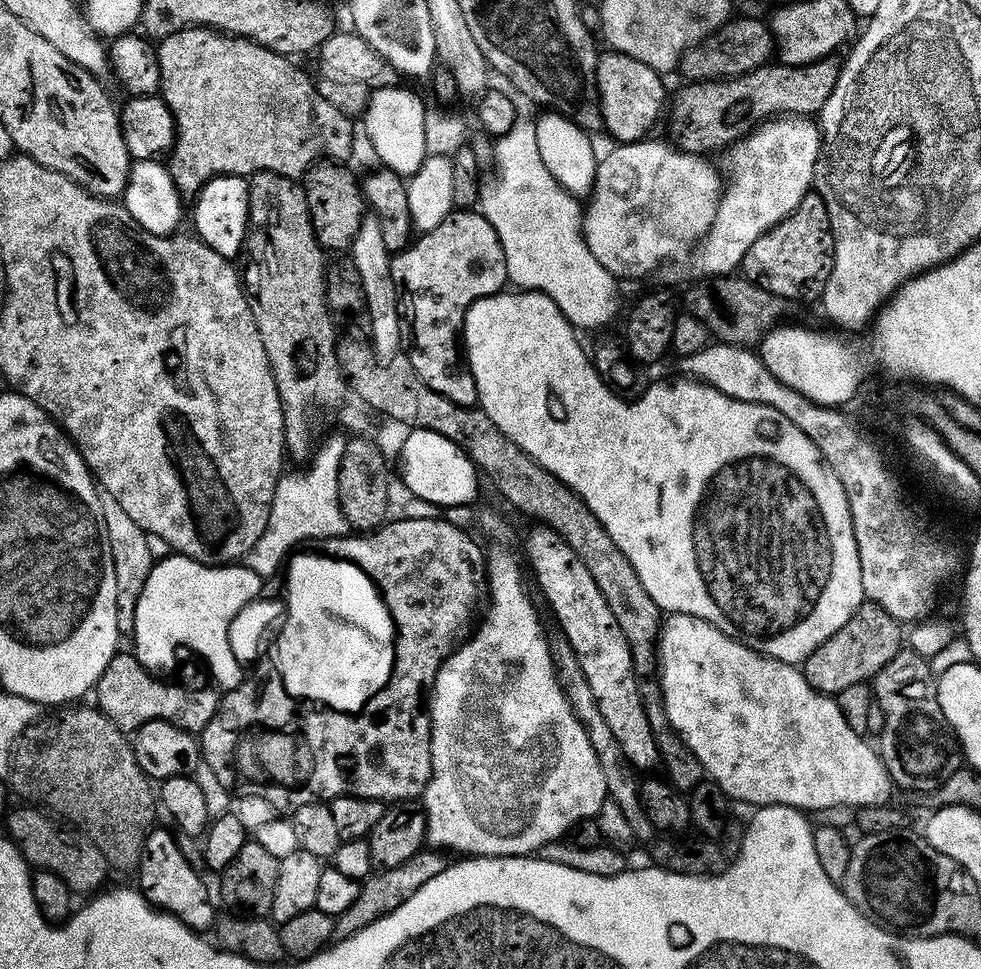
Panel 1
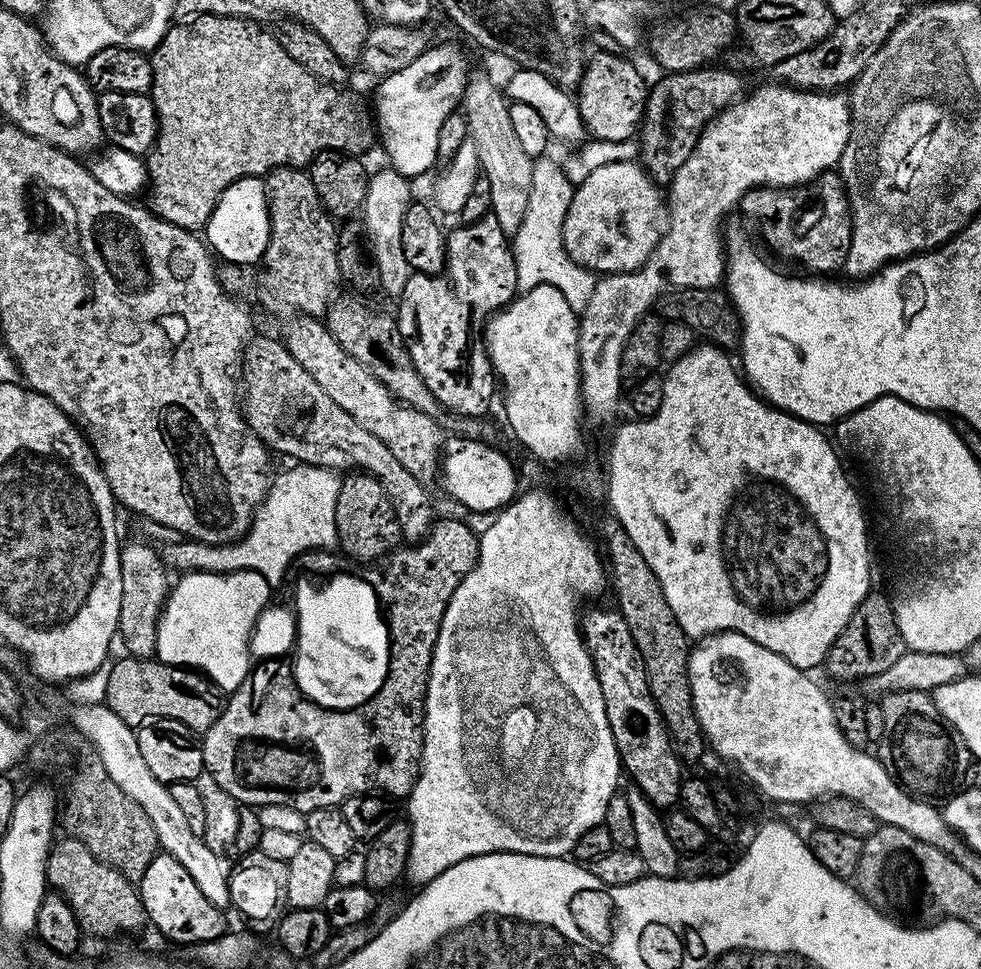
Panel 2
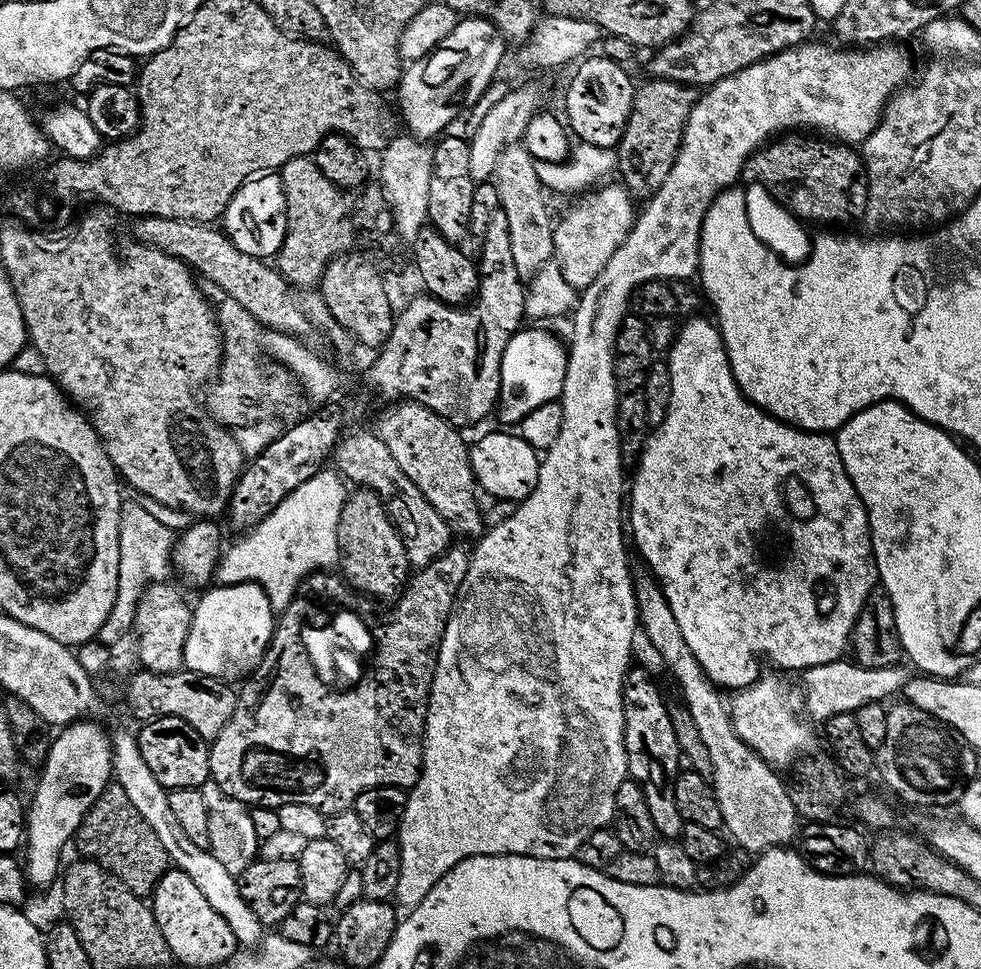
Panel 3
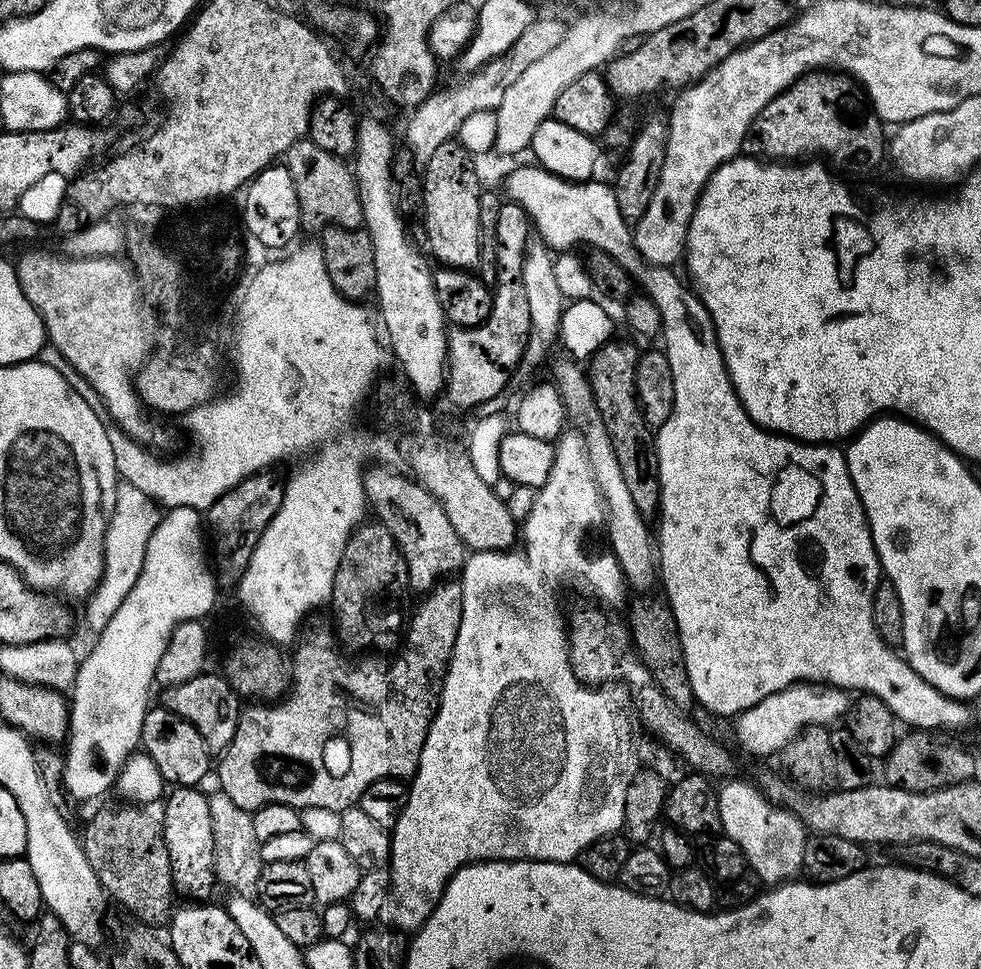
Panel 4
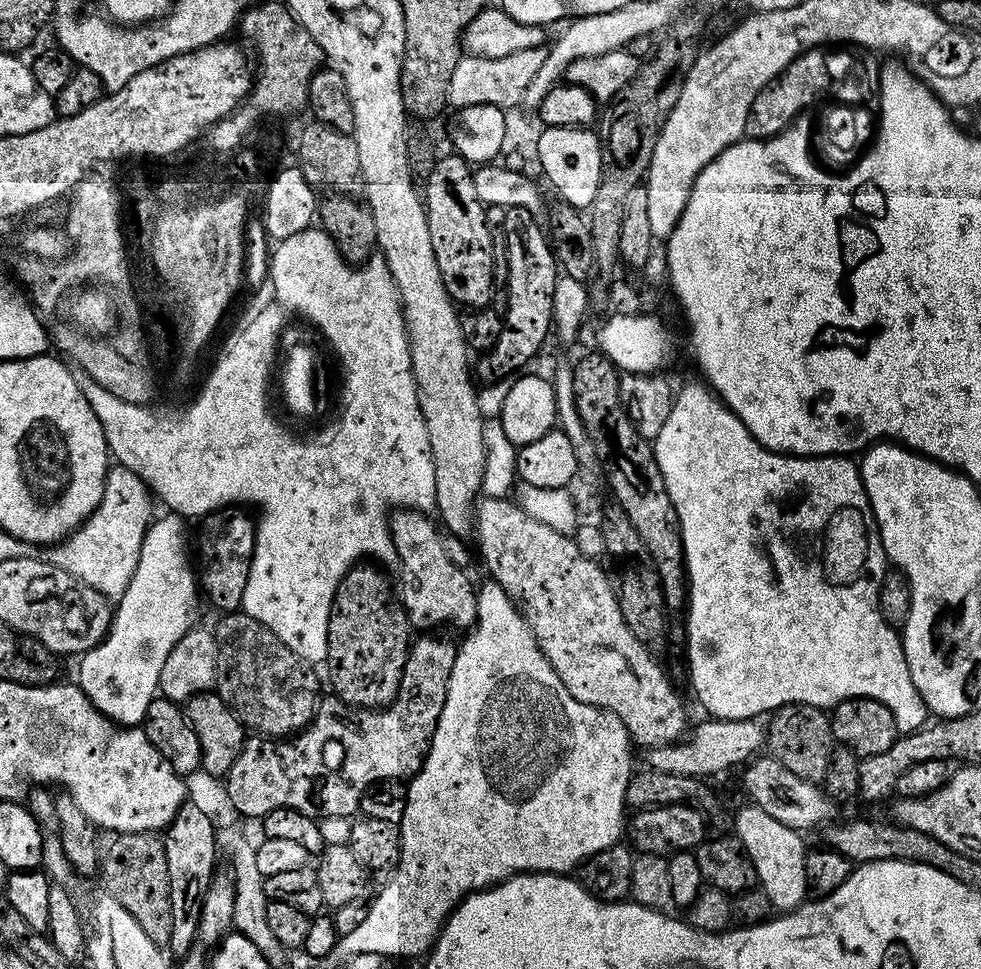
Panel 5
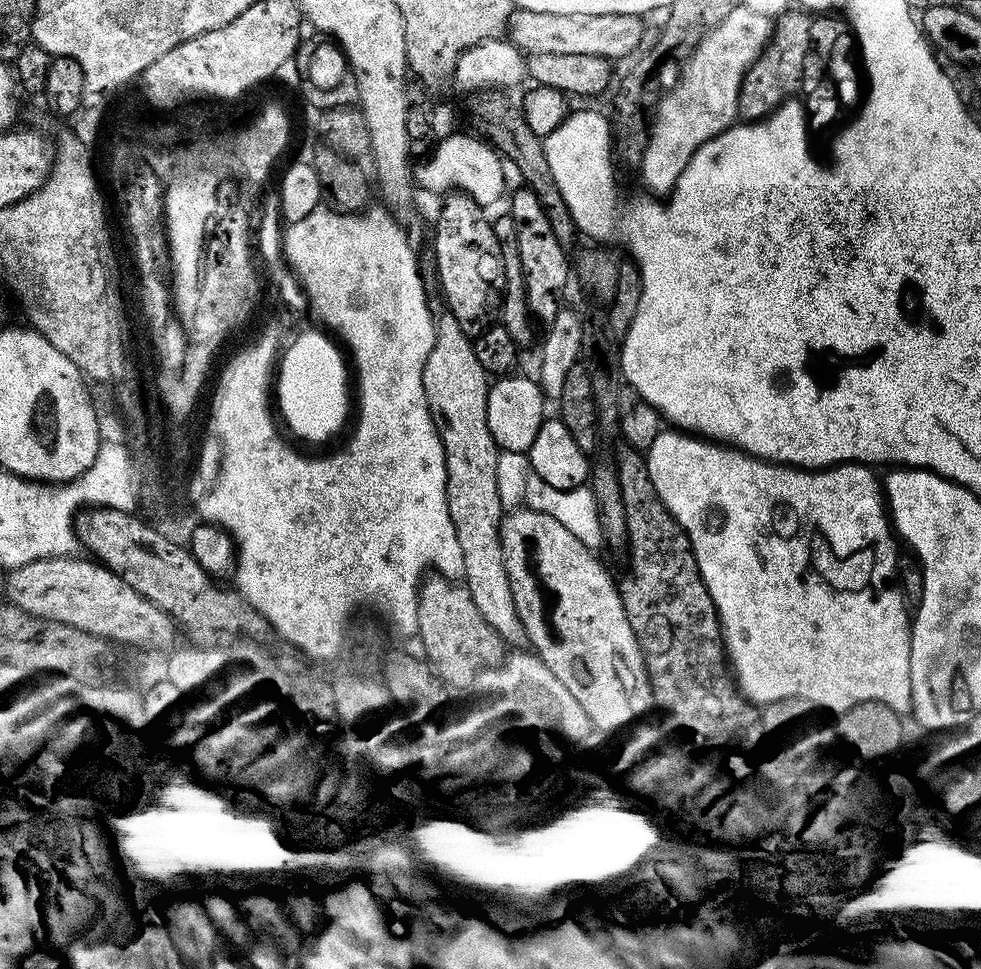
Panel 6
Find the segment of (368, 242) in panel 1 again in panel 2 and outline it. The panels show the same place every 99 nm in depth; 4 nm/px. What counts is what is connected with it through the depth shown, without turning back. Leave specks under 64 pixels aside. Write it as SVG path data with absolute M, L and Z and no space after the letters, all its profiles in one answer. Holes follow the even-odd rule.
M384 166L381 172L371 173L366 198L362 209L363 231L366 240L372 243L370 256L376 259L376 272L380 275L380 284L388 292L403 292L410 275L408 254L402 250L402 222L408 213L409 204L413 203L412 188L409 177L393 172L391 167Z

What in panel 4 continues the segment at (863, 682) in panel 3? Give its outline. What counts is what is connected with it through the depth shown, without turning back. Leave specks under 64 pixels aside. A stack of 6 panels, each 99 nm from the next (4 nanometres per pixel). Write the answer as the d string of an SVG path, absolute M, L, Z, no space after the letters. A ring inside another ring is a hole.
M815 682L792 684L778 694L762 698L754 706L735 717L736 740L752 756L775 757L782 748L803 731L816 725L832 726L845 715L850 707L850 696L843 688L834 688Z

